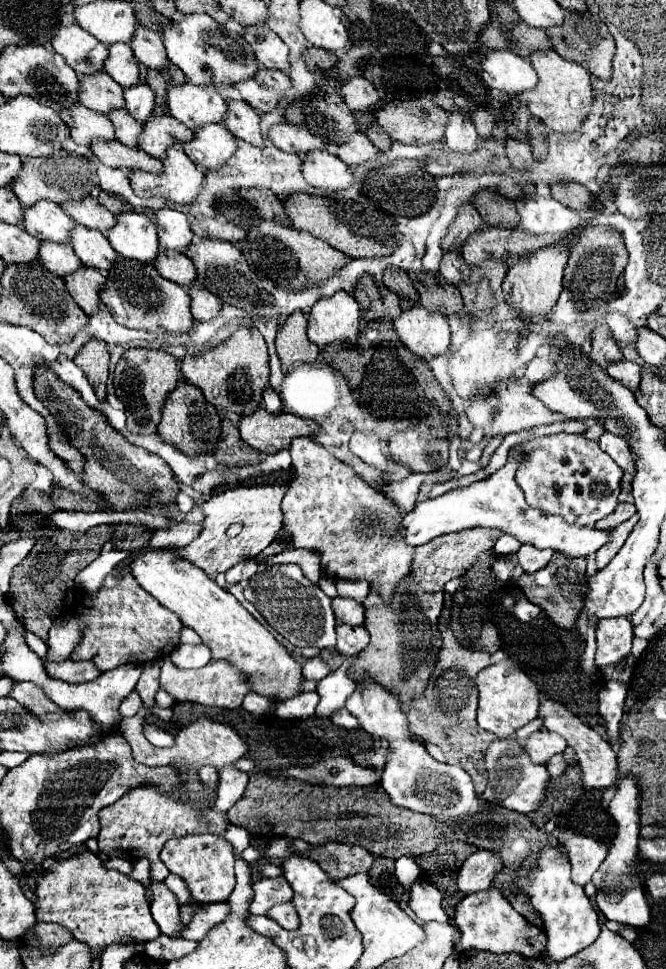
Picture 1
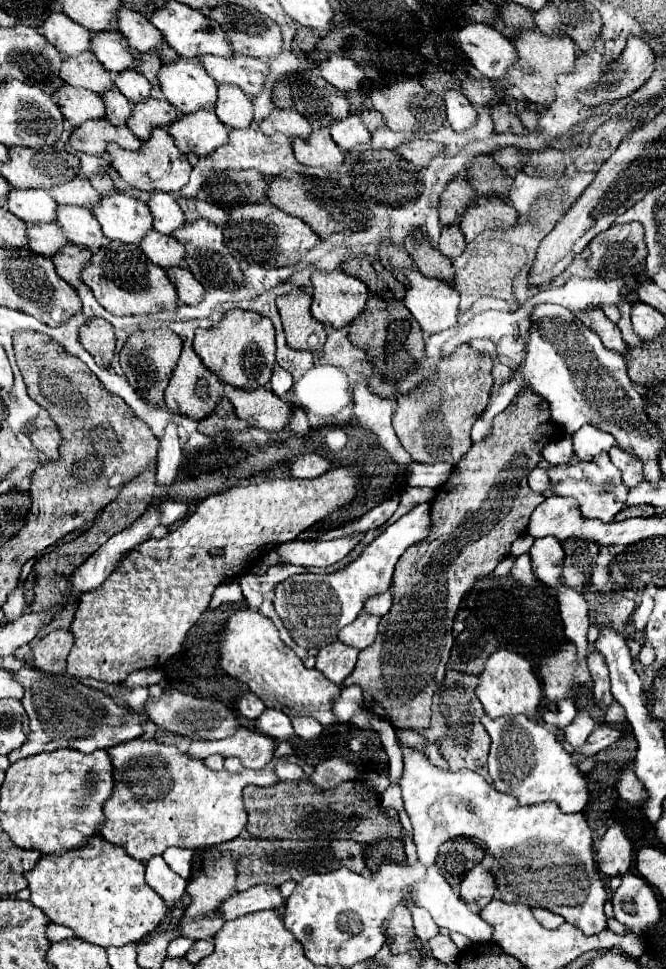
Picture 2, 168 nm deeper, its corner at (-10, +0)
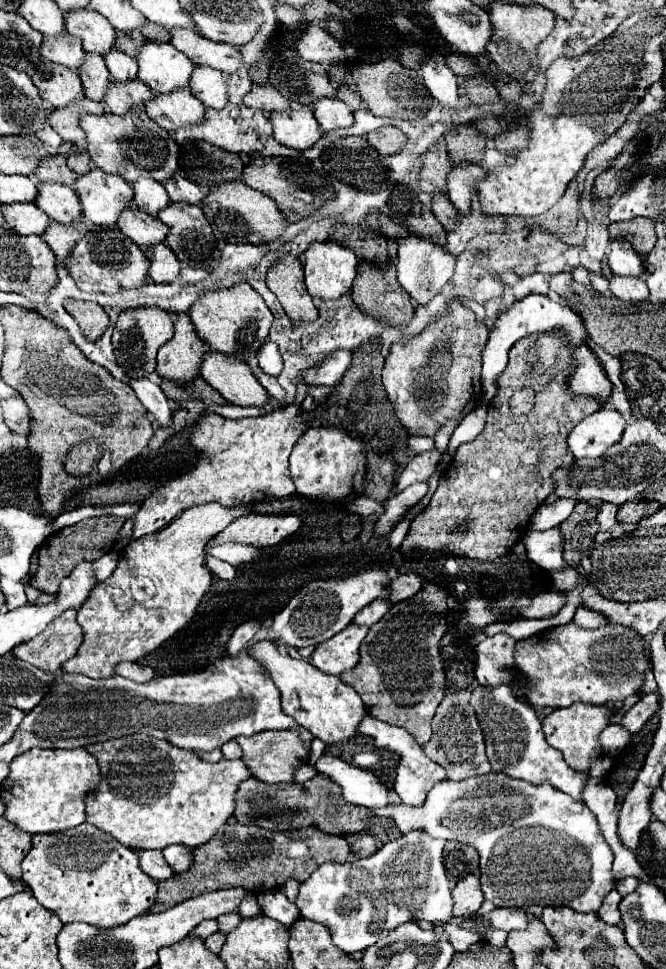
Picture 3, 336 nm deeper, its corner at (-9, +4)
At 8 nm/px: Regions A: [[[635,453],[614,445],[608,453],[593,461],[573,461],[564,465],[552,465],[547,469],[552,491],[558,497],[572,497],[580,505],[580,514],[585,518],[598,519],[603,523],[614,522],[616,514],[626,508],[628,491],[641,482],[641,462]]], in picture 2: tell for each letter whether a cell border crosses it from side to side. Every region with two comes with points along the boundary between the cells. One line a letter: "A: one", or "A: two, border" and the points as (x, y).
A: two, border (608, 453), (608, 458), (620, 472), (622, 483), (628, 490)

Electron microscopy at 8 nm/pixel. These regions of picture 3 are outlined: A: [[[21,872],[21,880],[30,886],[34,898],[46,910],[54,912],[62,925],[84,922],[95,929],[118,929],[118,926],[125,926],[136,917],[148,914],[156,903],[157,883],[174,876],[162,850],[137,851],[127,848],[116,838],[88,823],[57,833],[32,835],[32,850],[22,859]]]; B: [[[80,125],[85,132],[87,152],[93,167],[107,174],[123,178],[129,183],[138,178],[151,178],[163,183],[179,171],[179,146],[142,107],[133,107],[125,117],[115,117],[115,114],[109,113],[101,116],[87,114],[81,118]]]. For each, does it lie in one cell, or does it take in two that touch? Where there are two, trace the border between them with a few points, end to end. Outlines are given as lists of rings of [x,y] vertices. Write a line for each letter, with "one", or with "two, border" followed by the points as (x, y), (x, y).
A: two, border (139, 851), (139, 866), (156, 883)
B: one

